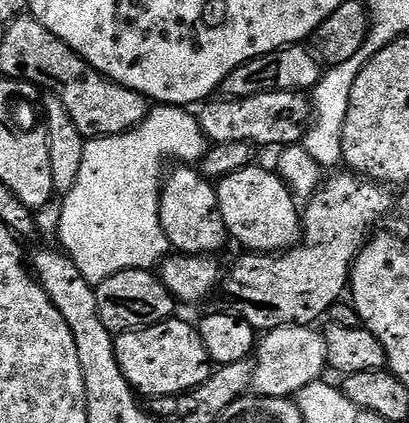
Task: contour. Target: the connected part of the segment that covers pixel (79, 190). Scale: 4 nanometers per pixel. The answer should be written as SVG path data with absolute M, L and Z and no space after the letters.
M163 104L153 105L142 124L138 124L133 130L85 141L78 181L62 198L64 207L60 210L59 245L63 253L67 254L70 260L74 260L74 264L78 264L78 272L82 272L86 281L95 284L118 272L152 270L159 267L170 250L160 219L160 192L162 179L166 174L164 157L167 154L180 154L181 163L196 164L208 151L209 145L208 137L200 127L199 117L191 109Z

